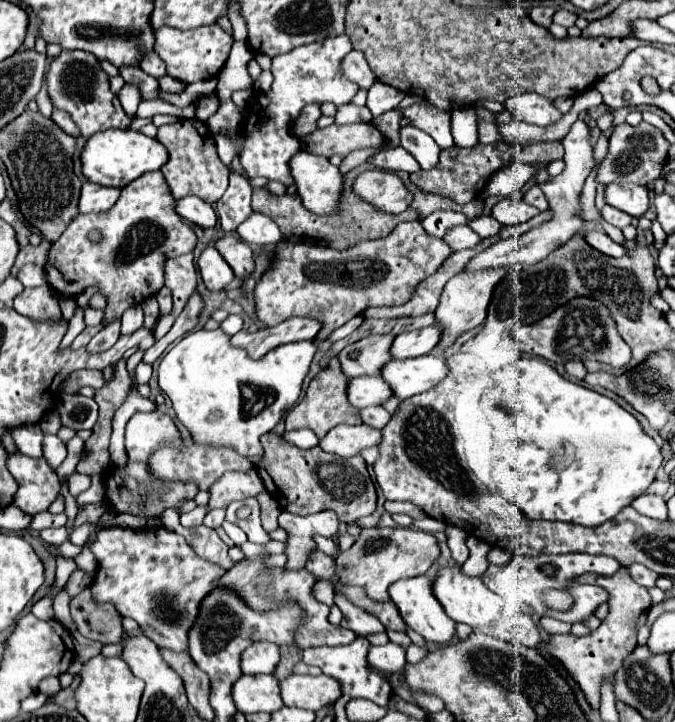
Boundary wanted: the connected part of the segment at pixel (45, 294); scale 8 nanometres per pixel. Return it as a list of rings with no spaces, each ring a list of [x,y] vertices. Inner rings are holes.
[[[48,286],[18,294],[14,298],[14,310],[36,322],[58,322],[62,318],[58,298],[52,298],[52,290],[48,290]]]

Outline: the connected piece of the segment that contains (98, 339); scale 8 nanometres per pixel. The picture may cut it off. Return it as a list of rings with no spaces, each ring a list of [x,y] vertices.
[[[112,322],[112,326],[102,328],[102,330],[90,340],[90,344],[86,346],[86,350],[88,350],[90,354],[102,354],[102,352],[110,350],[110,348],[116,344],[118,338],[120,338],[120,322]]]

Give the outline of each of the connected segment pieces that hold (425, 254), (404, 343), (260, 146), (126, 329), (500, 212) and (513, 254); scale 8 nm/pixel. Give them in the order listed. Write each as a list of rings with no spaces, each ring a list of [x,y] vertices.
[[[420,220],[402,222],[392,234],[380,240],[364,240],[348,250],[334,250],[316,244],[294,244],[282,242],[276,252],[272,268],[262,276],[254,288],[256,316],[264,326],[276,326],[290,316],[308,316],[322,324],[316,340],[326,340],[336,328],[346,324],[350,318],[362,314],[370,306],[400,306],[408,302],[414,286],[436,272],[436,268],[448,258],[450,246],[436,236],[430,236]]]
[[[426,326],[410,332],[402,332],[394,338],[390,354],[392,358],[416,358],[430,354],[440,340],[440,328],[438,326]]]
[[[342,34],[336,38],[328,38],[324,42],[298,46],[296,50],[272,58],[274,82],[268,92],[256,94],[254,104],[248,108],[244,124],[246,142],[240,152],[240,162],[250,178],[262,176],[268,182],[280,182],[286,188],[292,188],[296,184],[290,173],[290,159],[302,148],[300,140],[292,134],[290,124],[300,116],[300,110],[306,104],[334,102],[339,106],[352,101],[360,86],[356,82],[350,82],[342,74],[342,58],[352,50],[354,50],[352,42],[348,40],[346,34]]]
[[[132,306],[124,312],[124,318],[122,318],[122,334],[134,334],[138,328],[144,326],[144,312],[140,306]]]
[[[504,198],[492,208],[492,218],[496,218],[502,226],[524,224],[536,214],[538,214],[536,208],[528,206],[524,200],[514,200],[514,198]]]
[[[577,120],[572,126],[572,130],[566,134],[566,138],[562,140],[564,144],[564,162],[566,162],[566,168],[562,170],[562,174],[558,176],[552,176],[548,182],[544,184],[538,184],[540,190],[546,194],[548,202],[550,202],[550,208],[554,210],[554,218],[540,226],[540,228],[532,228],[528,230],[526,234],[518,236],[518,238],[506,238],[506,240],[498,240],[496,244],[492,244],[490,248],[486,248],[484,252],[476,254],[464,270],[468,272],[478,272],[478,270],[490,270],[490,268],[508,268],[508,266],[514,266],[516,262],[524,264],[524,266],[534,266],[538,264],[540,260],[544,260],[544,256],[548,256],[552,250],[556,250],[558,246],[562,246],[568,238],[572,238],[574,234],[578,234],[584,226],[582,218],[578,216],[578,194],[582,190],[582,184],[584,180],[588,178],[590,170],[594,168],[594,146],[590,142],[590,136],[592,136],[592,130],[590,126],[583,120]]]

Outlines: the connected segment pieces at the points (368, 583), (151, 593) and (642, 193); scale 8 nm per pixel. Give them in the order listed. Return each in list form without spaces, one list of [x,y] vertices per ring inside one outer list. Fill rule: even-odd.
[[[364,528],[356,542],[338,554],[336,574],[344,584],[360,586],[374,602],[388,602],[388,586],[400,578],[424,574],[438,558],[440,548],[430,532],[414,528]]]
[[[106,528],[90,544],[98,558],[100,572],[94,578],[92,594],[98,602],[110,602],[122,616],[134,618],[144,636],[160,650],[188,650],[188,632],[192,630],[202,600],[214,590],[214,582],[226,572],[222,566],[200,558],[182,536],[166,530],[128,530]]]
[[[608,184],[604,192],[604,202],[622,210],[630,216],[644,216],[650,204],[650,192],[640,184]]]

